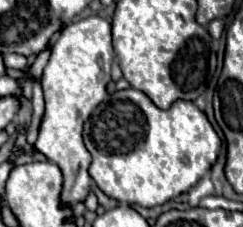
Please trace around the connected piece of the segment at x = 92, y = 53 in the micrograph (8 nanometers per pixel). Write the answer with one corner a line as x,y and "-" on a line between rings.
100,16
82,18
66,26
50,54
50,62
42,72
42,90
44,90
44,116
38,128
38,140
34,144
50,162
54,162
62,174
62,206
74,206
84,202
90,192
90,154
82,142
82,126
90,118
92,110
106,98
106,86
110,82
114,50
110,36
110,22

